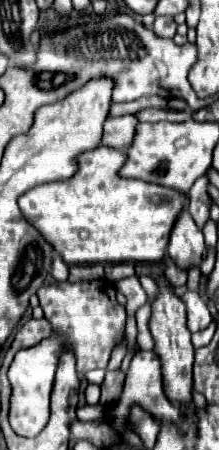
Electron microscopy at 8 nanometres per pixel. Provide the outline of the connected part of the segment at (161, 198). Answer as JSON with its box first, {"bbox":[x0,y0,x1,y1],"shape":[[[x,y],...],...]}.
{"bbox":[19,146,185,266],"shape":[[[97,146],[95,150],[77,156],[77,172],[59,182],[35,186],[19,198],[19,208],[27,222],[39,230],[43,240],[63,258],[67,266],[73,264],[107,264],[107,262],[159,262],[167,250],[167,236],[175,216],[179,216],[185,196],[171,188],[157,184],[121,178],[117,170],[123,166],[125,154],[107,146]]]}

